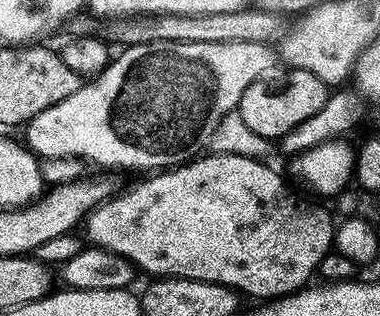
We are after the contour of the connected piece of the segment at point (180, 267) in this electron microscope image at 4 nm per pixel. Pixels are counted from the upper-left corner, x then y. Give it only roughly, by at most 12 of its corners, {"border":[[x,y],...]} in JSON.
{"border":[[203,154],[112,195],[92,245],[260,300],[335,222],[262,159]]}

